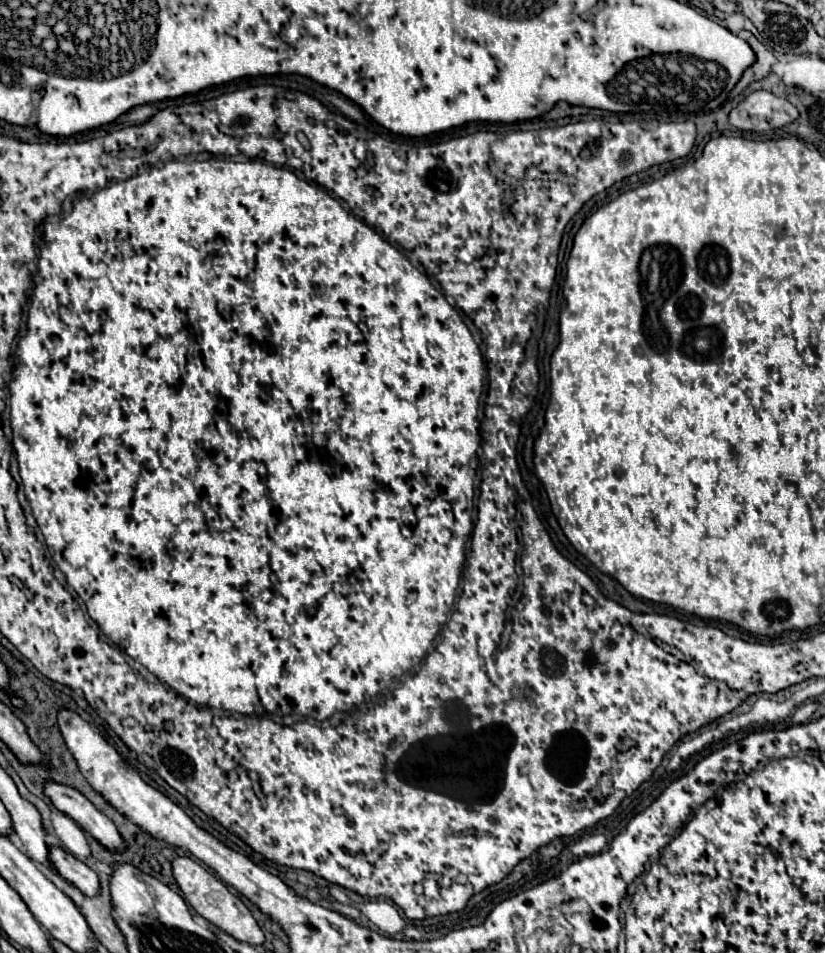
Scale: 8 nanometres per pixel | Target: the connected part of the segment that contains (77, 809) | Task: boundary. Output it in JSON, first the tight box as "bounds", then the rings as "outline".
{"bounds":[44,779,124,851],"outline":[[[48,779],[44,783],[44,795],[52,801],[52,805],[58,811],[72,817],[84,831],[88,831],[104,847],[116,851],[124,849],[124,839],[120,837],[114,823],[106,815],[102,815],[80,791]]]}

